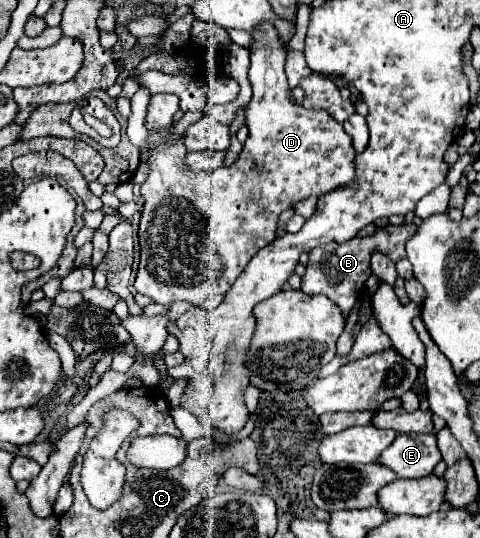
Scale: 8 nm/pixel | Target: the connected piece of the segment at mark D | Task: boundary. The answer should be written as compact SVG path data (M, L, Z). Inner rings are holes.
M270 21L260 23L252 33L250 49L250 69L248 81L252 85L252 101L246 109L246 127L250 131L248 141L244 143L244 151L240 159L232 167L220 167L212 173L206 171L188 171L184 167L184 136L176 137L168 145L158 145L150 153L150 175L148 181L142 183L144 197L144 213L140 219L140 247L142 257L140 265L156 265L156 267L138 267L136 275L136 291L152 297L156 303L172 303L172 301L188 301L196 307L202 305L206 297L224 295L238 275L246 269L248 261L268 243L274 241L276 221L284 209L290 209L296 201L306 199L310 195L326 195L328 191L342 187L352 179L352 159L356 153L352 151L352 139L336 123L326 111L308 111L298 103L288 99L288 83L284 73L286 49L284 41L278 37L276 27ZM202 235L212 235L214 251L198 251L204 239Z

